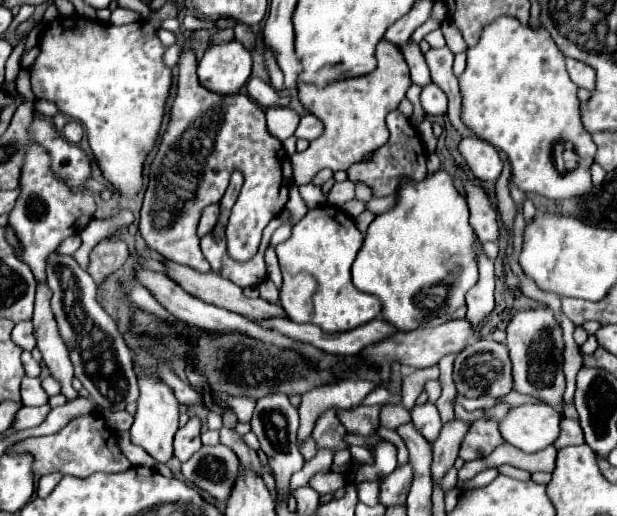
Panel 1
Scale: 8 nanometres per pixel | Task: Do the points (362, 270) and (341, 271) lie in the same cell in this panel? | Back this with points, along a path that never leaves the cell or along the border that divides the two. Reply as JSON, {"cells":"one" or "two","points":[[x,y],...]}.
{"cells":"two","points":[[364,234],[362,247],[359,249],[351,267],[352,282],[359,291],[370,293],[379,298],[382,305],[380,318]]}

